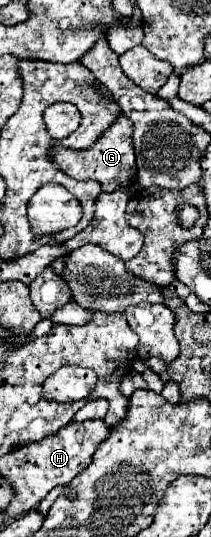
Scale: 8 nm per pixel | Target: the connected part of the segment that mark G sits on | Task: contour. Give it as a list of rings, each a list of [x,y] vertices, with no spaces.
[[[118,115],[116,121],[96,139],[96,143],[88,149],[66,149],[58,147],[52,151],[52,159],[60,171],[80,181],[98,181],[102,183],[102,191],[118,191],[128,189],[128,185],[136,179],[136,163],[132,149],[132,129],[134,123],[126,115]]]

